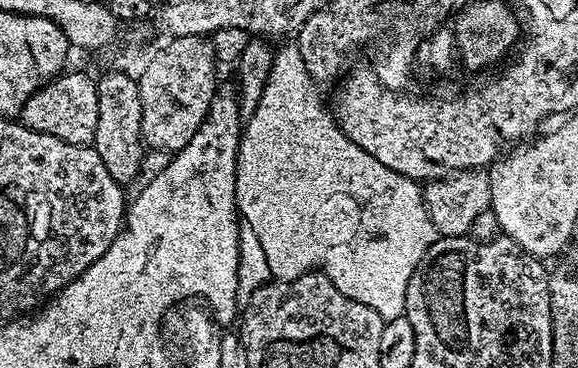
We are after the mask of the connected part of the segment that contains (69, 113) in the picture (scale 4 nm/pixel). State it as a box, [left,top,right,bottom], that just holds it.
[18,71,98,147]

